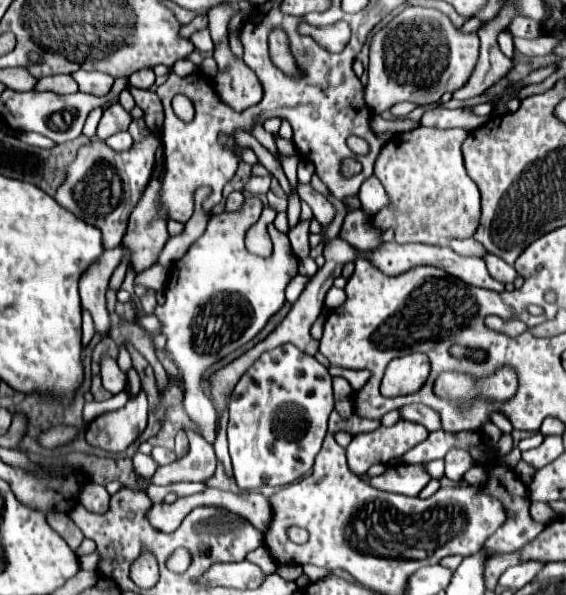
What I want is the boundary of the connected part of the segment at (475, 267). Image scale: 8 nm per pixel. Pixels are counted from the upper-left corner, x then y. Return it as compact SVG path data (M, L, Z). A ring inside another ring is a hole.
M390 241L386 245L382 245L380 249L376 249L374 253L370 253L370 259L374 261L374 265L378 265L378 269L382 269L386 275L398 275L404 273L416 265L434 265L440 267L444 271L448 271L454 277L460 277L462 281L466 281L468 285L474 287L484 287L484 289L492 289L492 291L504 291L504 285L494 281L486 269L484 259L480 257L466 257L456 253L452 247L448 245L426 245L426 243L408 243L408 245L400 245L396 241Z

